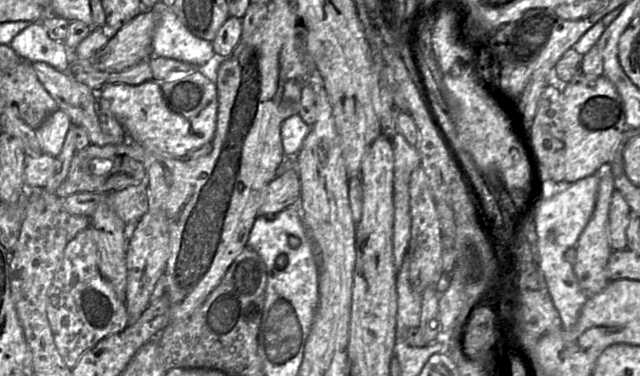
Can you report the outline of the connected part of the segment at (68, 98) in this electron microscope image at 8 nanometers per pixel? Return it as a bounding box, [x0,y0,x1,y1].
[32,62,109,145]

